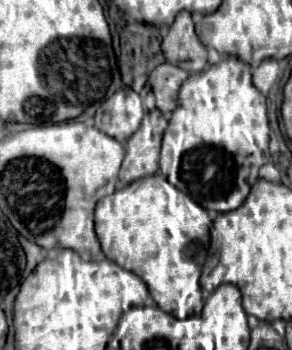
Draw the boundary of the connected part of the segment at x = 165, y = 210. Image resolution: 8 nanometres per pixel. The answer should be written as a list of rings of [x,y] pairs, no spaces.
[[[161,174],[127,184],[111,196],[101,198],[95,208],[95,232],[105,256],[135,272],[149,286],[149,294],[157,306],[175,318],[201,314],[201,264],[195,262],[195,256],[197,260],[205,260],[211,225],[207,210],[171,186]]]

